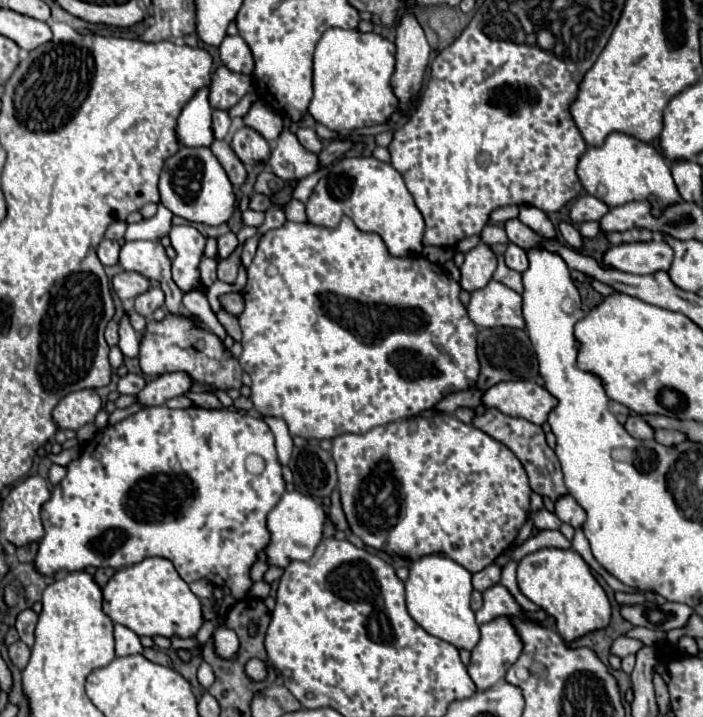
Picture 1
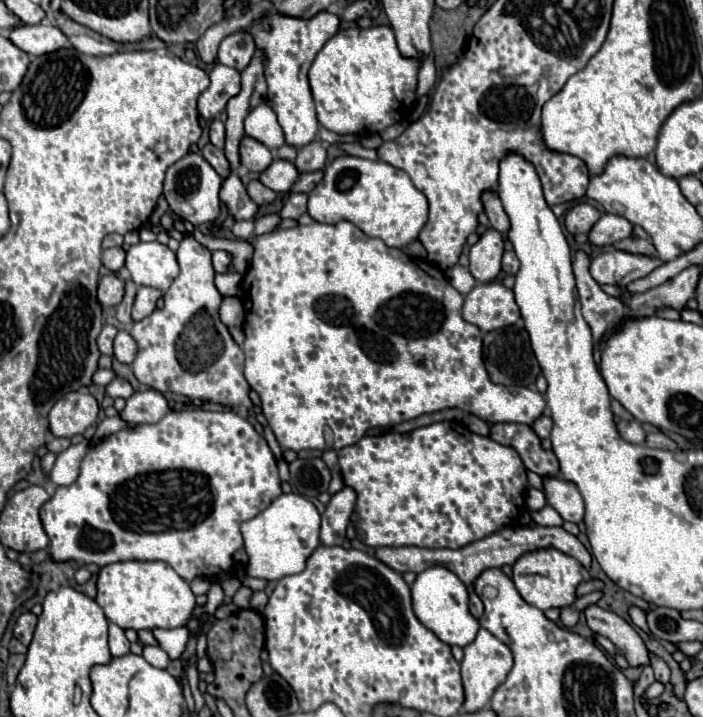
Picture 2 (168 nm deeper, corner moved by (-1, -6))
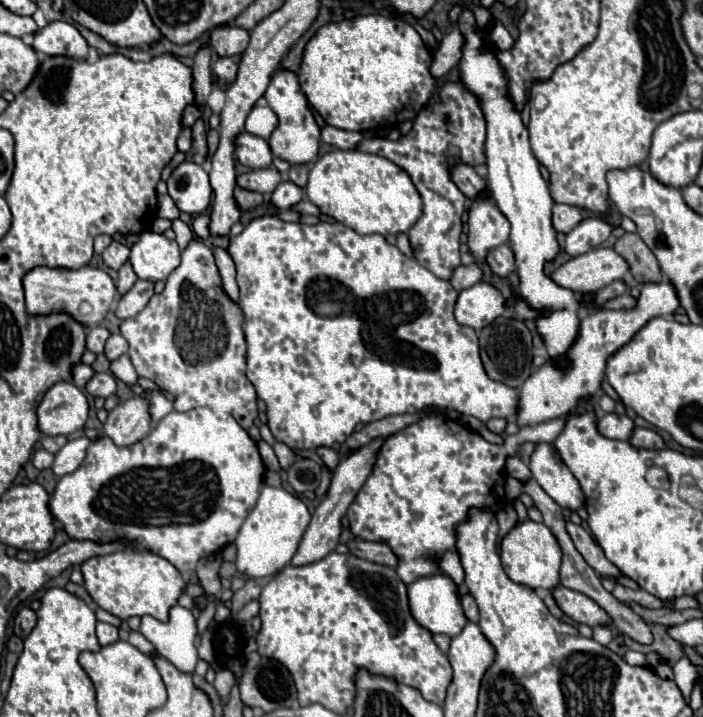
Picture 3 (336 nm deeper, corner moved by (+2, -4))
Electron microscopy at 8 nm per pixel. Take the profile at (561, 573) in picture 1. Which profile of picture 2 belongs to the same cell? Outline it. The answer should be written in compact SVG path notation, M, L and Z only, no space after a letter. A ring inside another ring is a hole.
M539 549L525 553L513 565L513 583L521 597L533 607L571 607L577 599L577 587L583 583L579 563L557 549Z

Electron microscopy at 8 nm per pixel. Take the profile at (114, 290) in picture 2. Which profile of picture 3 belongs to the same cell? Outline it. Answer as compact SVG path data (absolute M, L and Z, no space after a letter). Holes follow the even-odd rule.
M38 265L36 269L30 269L24 277L24 297L26 297L26 313L28 315L48 315L48 313L68 313L76 321L80 321L84 327L100 323L114 297L116 287L110 275L102 269L94 269L90 265L84 265L76 271L72 269L50 269L44 265ZM84 303L88 305L88 313L84 313Z

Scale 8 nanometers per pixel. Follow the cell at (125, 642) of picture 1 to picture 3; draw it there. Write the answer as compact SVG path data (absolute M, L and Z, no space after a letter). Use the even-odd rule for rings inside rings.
M98 623L96 625L96 635L98 635L98 641L100 641L102 647L118 641L118 629L114 625L108 625L108 623Z

